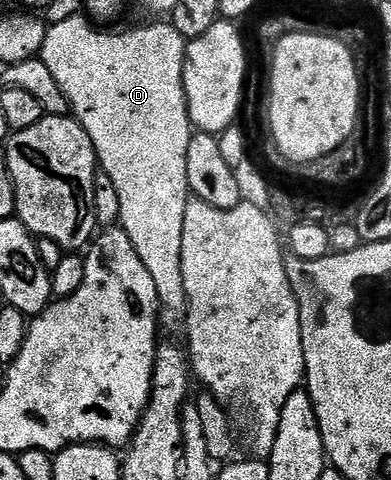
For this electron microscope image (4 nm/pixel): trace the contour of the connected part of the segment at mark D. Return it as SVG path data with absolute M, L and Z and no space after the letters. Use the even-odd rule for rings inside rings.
M76 16L50 25L39 57L43 64L47 64L51 76L55 76L59 88L63 88L72 117L77 119L87 136L91 136L100 173L111 176L111 184L115 184L121 213L119 226L127 232L127 236L131 236L131 244L135 244L139 260L143 260L147 272L151 272L151 280L155 280L160 325L180 327L189 305L183 288L181 257L183 212L187 212L187 204L191 201L187 148L191 148L195 133L193 122L189 119L187 92L183 84L187 40L169 20L153 20L155 22L150 26L141 26L138 30L108 34L105 30L96 30L92 26L94 23L83 17Z

